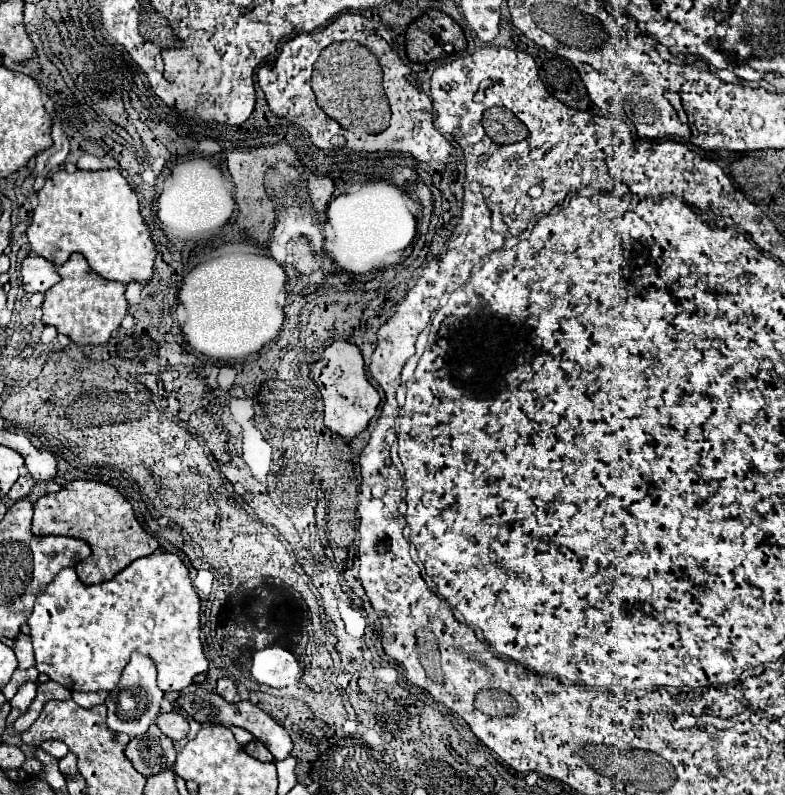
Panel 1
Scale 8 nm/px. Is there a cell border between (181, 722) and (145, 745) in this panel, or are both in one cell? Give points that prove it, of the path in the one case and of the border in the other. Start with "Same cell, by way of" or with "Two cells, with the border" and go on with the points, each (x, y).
Two cells, with the border (155, 723), (158, 725), (158, 728), (160, 728), (160, 730), (166, 736), (168, 736), (168, 738), (171, 738), (173, 740), (173, 743), (175, 744)

